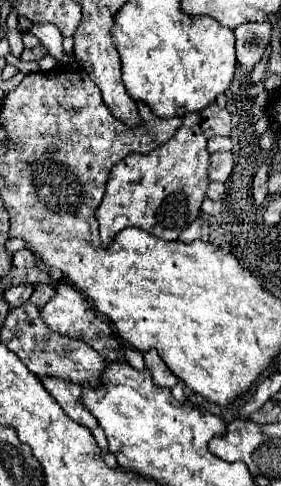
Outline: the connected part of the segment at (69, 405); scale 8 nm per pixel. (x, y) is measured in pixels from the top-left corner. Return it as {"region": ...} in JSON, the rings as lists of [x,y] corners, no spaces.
{"region":[[[49,376],[49,380],[41,380],[41,382],[43,382],[45,390],[59,402],[59,406],[65,410],[65,414],[71,420],[75,420],[91,430],[99,426],[97,418],[89,410],[85,410],[81,404],[81,386],[79,384],[69,384],[67,380],[53,380],[53,376]]]}

